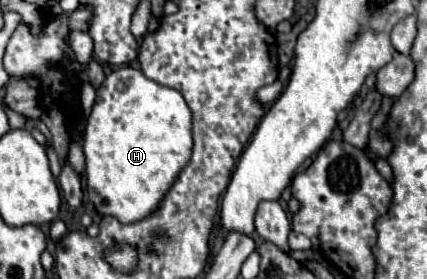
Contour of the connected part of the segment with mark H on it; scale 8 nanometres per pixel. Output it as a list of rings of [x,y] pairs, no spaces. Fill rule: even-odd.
[[[122,66],[106,76],[104,84],[96,90],[96,102],[88,116],[82,146],[86,156],[86,190],[90,202],[100,214],[114,216],[122,224],[134,224],[160,208],[160,202],[176,182],[178,174],[186,168],[192,154],[192,114],[188,112],[180,92],[156,84],[140,70]],[[118,82],[126,84],[124,92],[116,90]]]

